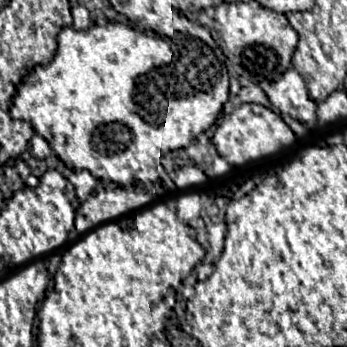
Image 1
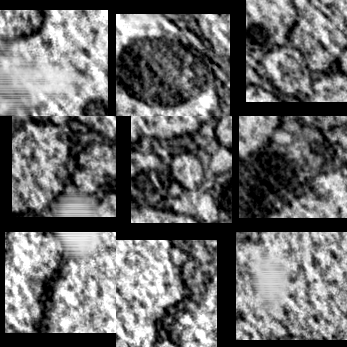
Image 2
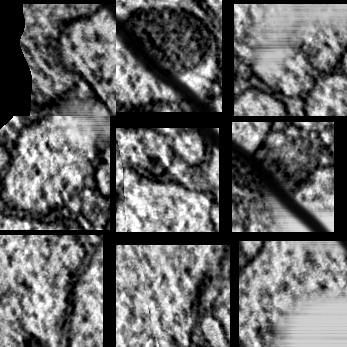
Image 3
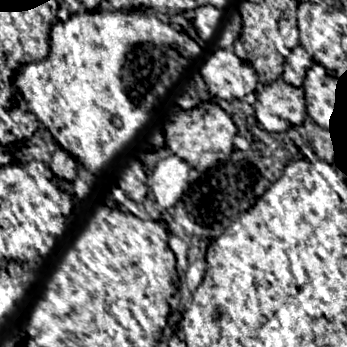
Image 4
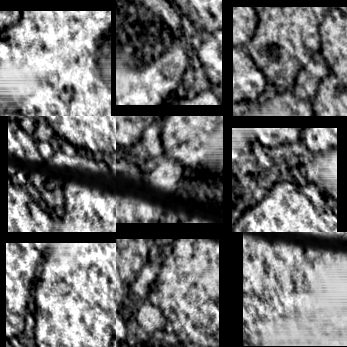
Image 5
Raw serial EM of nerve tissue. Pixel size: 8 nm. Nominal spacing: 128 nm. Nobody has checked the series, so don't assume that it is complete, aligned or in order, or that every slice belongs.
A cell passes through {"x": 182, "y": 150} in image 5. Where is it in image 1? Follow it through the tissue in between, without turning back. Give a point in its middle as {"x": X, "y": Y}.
{"x": 255, "y": 139}

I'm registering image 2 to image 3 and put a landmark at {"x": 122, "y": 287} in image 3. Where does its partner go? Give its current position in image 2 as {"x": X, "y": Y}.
{"x": 89, "y": 272}

